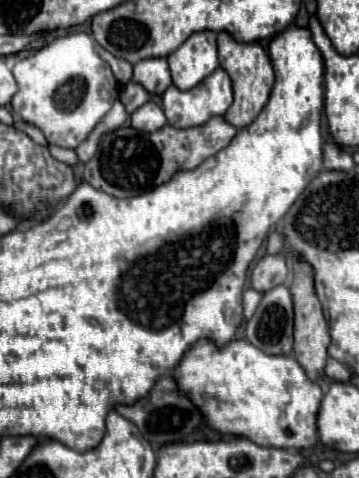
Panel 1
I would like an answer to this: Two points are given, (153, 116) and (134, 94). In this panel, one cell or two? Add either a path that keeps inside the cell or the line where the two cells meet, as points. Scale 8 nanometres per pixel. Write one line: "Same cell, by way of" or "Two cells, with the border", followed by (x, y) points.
Two cells, with the border (129, 113), (134, 112), (134, 110), (137, 110), (140, 106), (143, 106), (144, 104), (146, 104), (146, 102), (149, 102), (154, 99)

